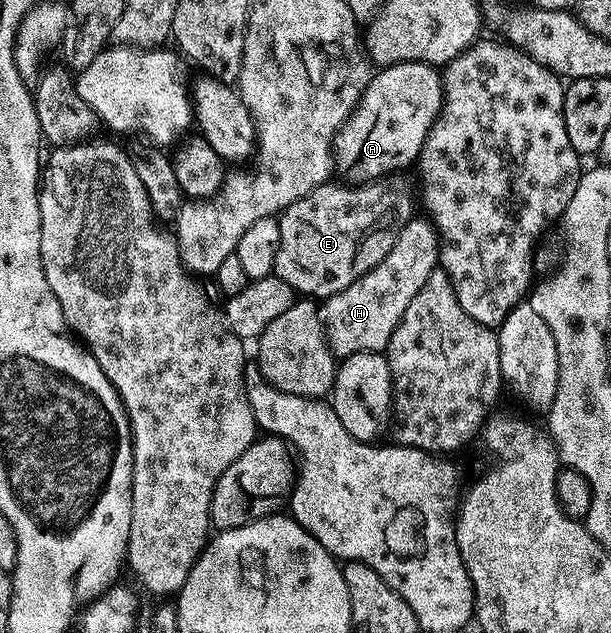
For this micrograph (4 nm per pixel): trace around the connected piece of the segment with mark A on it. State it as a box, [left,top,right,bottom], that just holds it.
[332,62,442,184]

